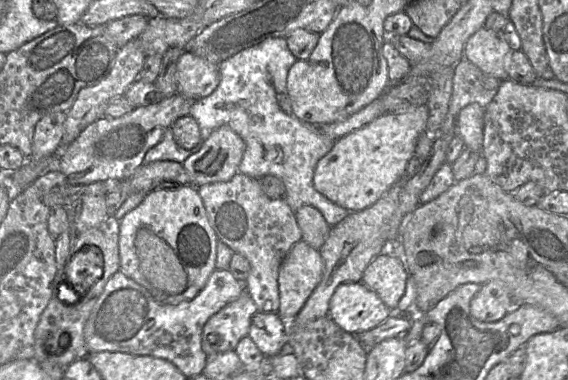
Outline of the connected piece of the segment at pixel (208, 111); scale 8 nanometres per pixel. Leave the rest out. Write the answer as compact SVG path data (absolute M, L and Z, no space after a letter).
M274 37L220 62L217 88L210 95L193 101L188 113L196 120L202 141L191 149L184 149L175 142L169 128L162 139L147 151L144 164L165 160L182 164L200 149L203 141L215 129L226 125L245 143L238 172L252 178L265 175L279 178L285 187L283 199L293 212L301 206L313 206L322 213L331 227L338 224L351 212L331 202L313 185L318 161L332 149L336 140L325 135L318 126L304 123L292 114L285 113L277 102L277 96L286 92L287 74L296 61L287 46L286 38Z

